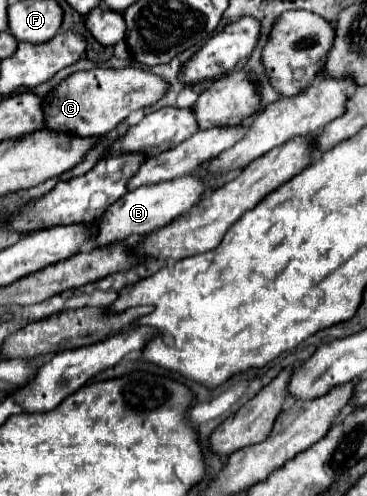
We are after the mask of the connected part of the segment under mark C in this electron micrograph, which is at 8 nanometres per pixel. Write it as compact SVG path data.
M94 67L90 71L78 71L64 79L46 99L44 117L46 127L54 131L68 131L80 137L100 137L112 131L132 111L154 105L168 91L168 81L138 69L138 67Z

